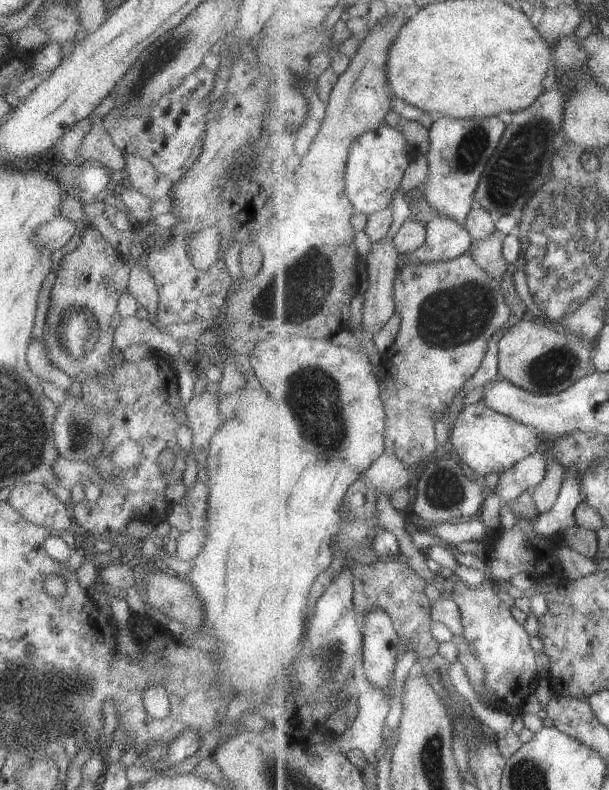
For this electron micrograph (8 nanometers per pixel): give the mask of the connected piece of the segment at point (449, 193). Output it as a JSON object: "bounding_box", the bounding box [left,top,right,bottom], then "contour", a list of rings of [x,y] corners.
{"bounding_box":[424,115,507,224],"contour":[[[497,115],[469,119],[436,117],[430,128],[431,148],[426,153],[430,167],[424,187],[427,202],[431,204],[431,208],[435,208],[439,216],[447,216],[466,224],[467,216],[476,206],[475,192],[507,126]]]}

